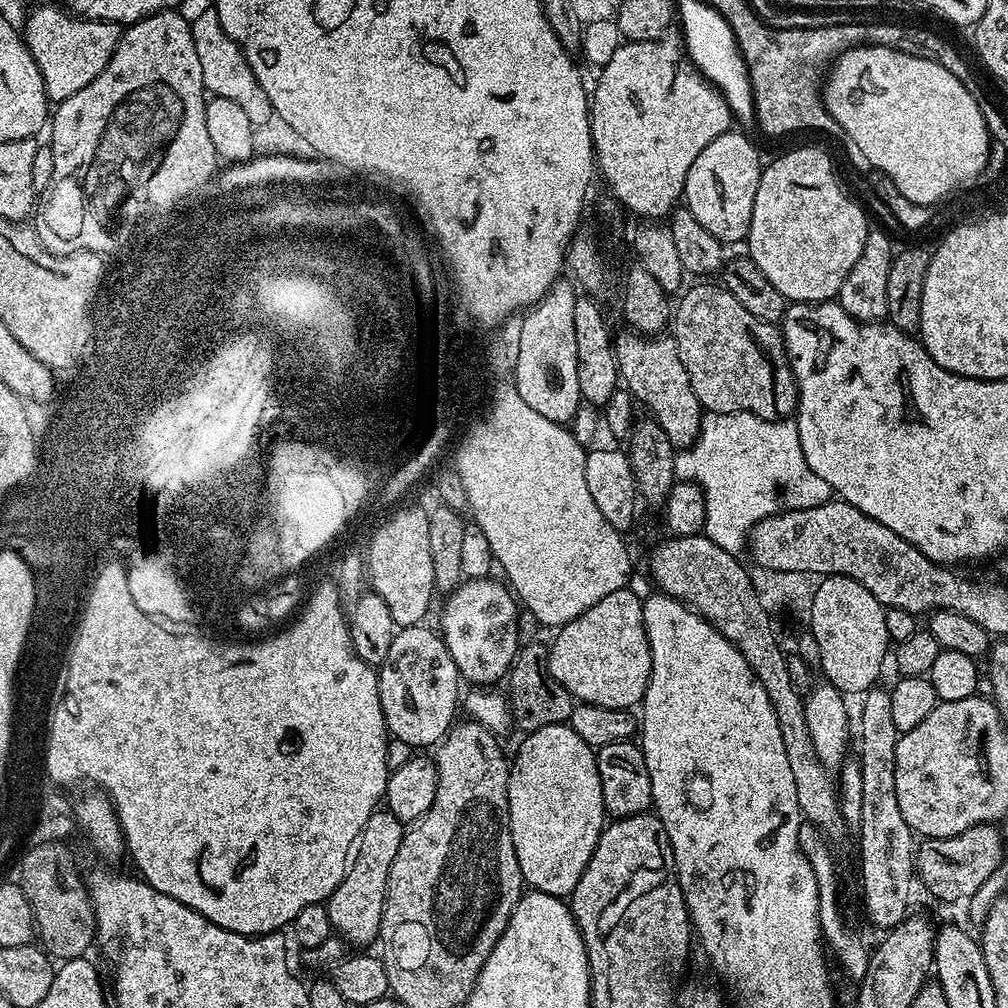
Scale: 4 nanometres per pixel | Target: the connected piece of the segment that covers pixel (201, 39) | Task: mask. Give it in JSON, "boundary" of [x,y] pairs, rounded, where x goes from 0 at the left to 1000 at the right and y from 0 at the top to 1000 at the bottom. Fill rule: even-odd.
{"boundary":[[[206,6],[202,9],[194,18],[189,19],[189,38],[192,39],[192,48],[195,51],[196,62],[199,63],[200,79],[203,90],[210,95],[216,95],[220,97],[227,97],[230,101],[235,101],[236,105],[240,105],[243,112],[247,114],[247,120],[249,127],[254,130],[252,133],[254,147],[262,153],[287,153],[289,155],[296,155],[301,159],[313,159],[315,157],[313,148],[304,137],[300,136],[300,133],[296,129],[288,129],[283,126],[279,128],[278,136],[270,135],[270,131],[273,127],[276,127],[276,116],[271,103],[267,97],[264,96],[264,91],[260,89],[260,85],[252,77],[251,67],[243,60],[242,51],[235,46],[234,40],[228,38],[226,34],[221,30],[220,24],[216,19],[216,14],[213,7]]]}

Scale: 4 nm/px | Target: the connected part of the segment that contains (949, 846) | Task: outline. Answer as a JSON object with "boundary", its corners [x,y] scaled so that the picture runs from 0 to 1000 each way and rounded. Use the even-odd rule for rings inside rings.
{"boundary":[[[987,816],[971,817],[942,831],[930,833],[917,831],[912,834],[909,843],[909,868],[912,876],[917,876],[917,881],[923,888],[930,889],[933,893],[960,895],[971,880],[993,860],[992,852],[996,849],[996,840],[998,840],[998,834],[993,829],[993,822]]]}

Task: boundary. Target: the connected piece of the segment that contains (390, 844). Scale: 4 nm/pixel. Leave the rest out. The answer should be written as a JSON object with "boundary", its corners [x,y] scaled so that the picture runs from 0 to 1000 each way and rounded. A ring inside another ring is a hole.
{"boundary":[[[374,804],[363,814],[343,867],[323,894],[330,926],[342,937],[352,938],[365,937],[368,933],[370,936],[376,930],[387,859],[391,859],[391,847],[395,847],[395,839],[399,839],[402,824],[402,814],[384,804]]]}

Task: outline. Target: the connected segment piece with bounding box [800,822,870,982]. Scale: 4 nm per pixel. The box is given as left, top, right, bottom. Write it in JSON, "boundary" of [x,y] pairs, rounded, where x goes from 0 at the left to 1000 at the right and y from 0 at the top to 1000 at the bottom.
{"boundary":[[[798,815],[794,818],[794,842],[804,855],[804,863],[808,863],[808,871],[812,875],[812,911],[813,912],[813,927],[820,943],[829,951],[829,956],[842,968],[846,974],[852,974],[859,970],[861,965],[861,950],[863,940],[860,940],[847,926],[841,922],[833,907],[833,901],[829,898],[829,853],[825,850],[825,845],[820,841],[822,838],[815,832],[814,826],[807,821],[805,817]]]}

